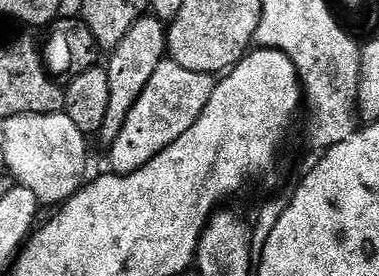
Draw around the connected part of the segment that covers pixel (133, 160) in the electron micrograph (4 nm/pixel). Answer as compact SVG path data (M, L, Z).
M162 61L128 112L120 136L116 136L114 143L108 147L109 169L116 174L136 172L145 162L151 162L161 150L180 140L180 136L184 136L184 132L188 132L188 128L200 120L208 100L212 100L215 85L213 74L188 72L188 68L180 68L180 64Z

